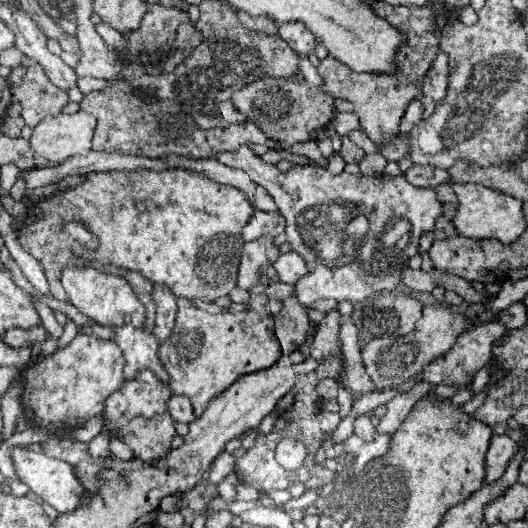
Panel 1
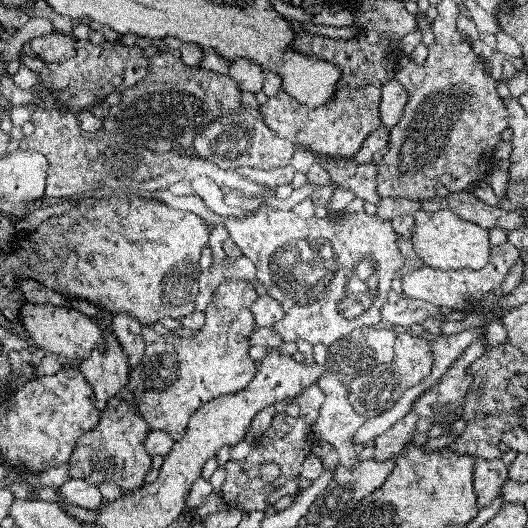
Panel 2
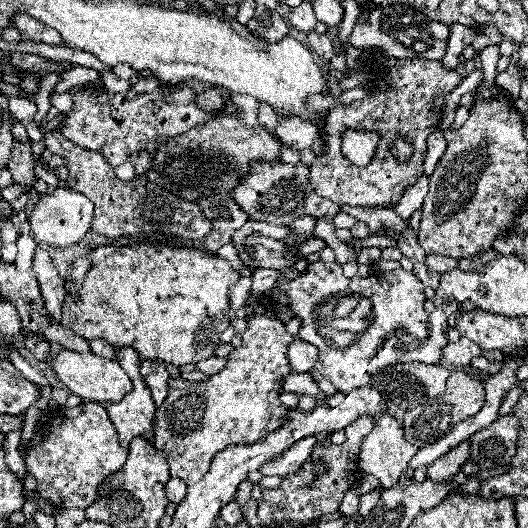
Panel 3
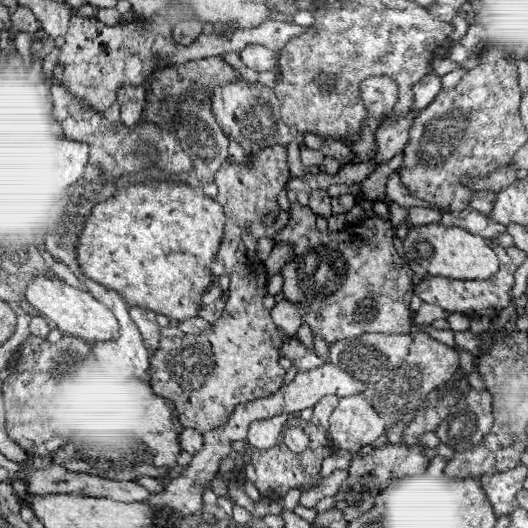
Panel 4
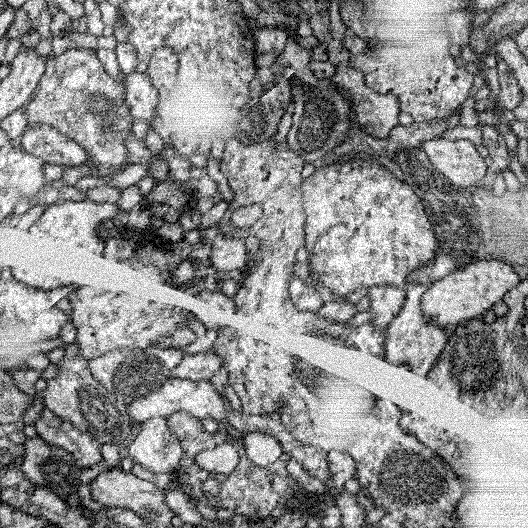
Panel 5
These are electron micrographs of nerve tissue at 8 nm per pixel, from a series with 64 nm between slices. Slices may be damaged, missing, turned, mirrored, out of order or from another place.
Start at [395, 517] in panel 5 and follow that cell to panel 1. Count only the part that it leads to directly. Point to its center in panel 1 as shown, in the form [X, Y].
[98, 447]

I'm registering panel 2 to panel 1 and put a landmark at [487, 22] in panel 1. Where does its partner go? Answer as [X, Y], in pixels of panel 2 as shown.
[436, 50]

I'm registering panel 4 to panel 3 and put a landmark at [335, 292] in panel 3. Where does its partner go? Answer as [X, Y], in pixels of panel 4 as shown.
[310, 243]

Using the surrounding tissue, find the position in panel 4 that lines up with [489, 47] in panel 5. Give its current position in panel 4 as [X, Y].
[32, 33]

